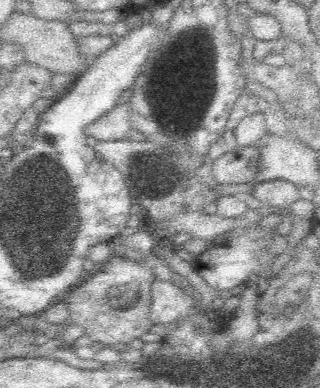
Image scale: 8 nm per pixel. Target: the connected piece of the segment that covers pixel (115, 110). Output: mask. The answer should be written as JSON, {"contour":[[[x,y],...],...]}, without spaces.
{"contour":[[[116,104],[104,114],[102,118],[98,118],[94,124],[86,126],[86,136],[94,136],[98,141],[108,142],[110,140],[124,140],[131,136],[126,136],[126,132],[130,130],[130,107],[128,104]]]}

